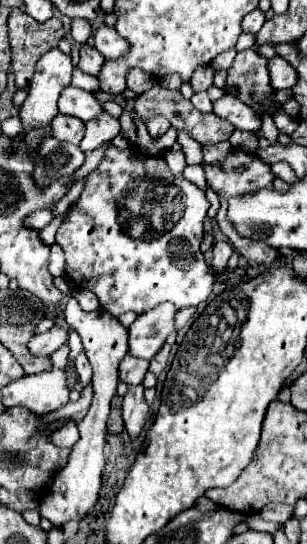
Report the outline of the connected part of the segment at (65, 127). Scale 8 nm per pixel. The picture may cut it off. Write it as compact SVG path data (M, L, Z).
M58 114L52 120L52 136L62 140L62 142L80 144L80 140L84 136L84 122L80 118L74 118L74 116Z

